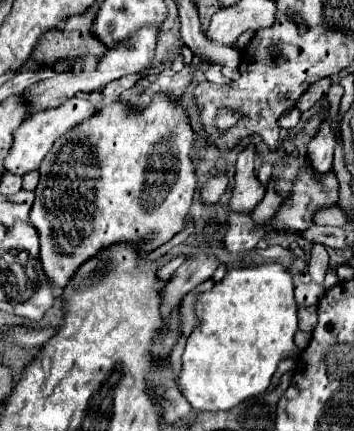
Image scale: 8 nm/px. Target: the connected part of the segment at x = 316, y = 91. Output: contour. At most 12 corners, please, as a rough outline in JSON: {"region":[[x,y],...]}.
{"region":[[329,77],[313,83],[297,101],[299,111],[311,109],[331,87]]}

